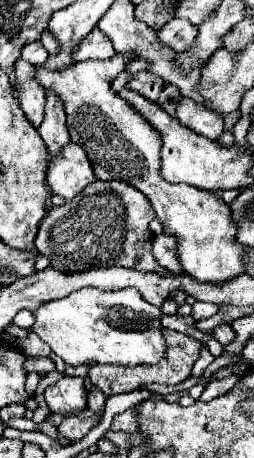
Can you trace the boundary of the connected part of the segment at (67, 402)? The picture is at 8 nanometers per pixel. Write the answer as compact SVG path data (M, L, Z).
M64 375L54 385L46 387L44 391L46 403L54 413L64 411L78 411L86 407L86 391L82 377L68 377Z

